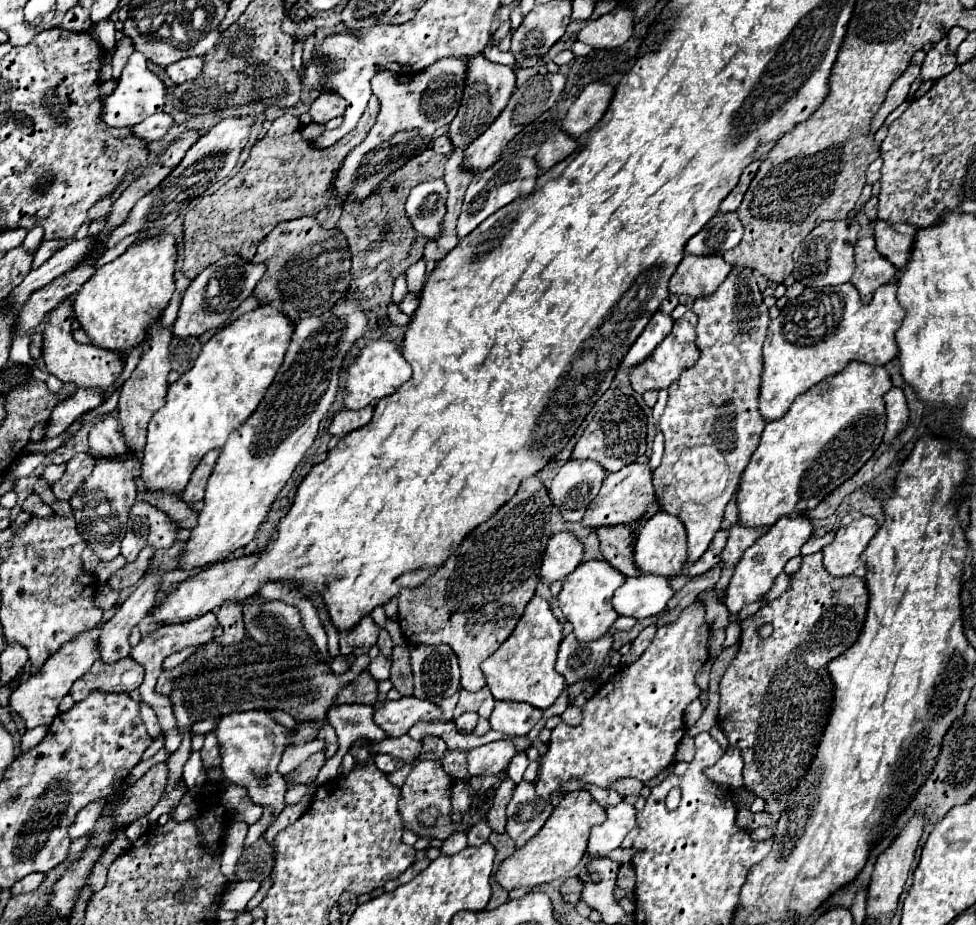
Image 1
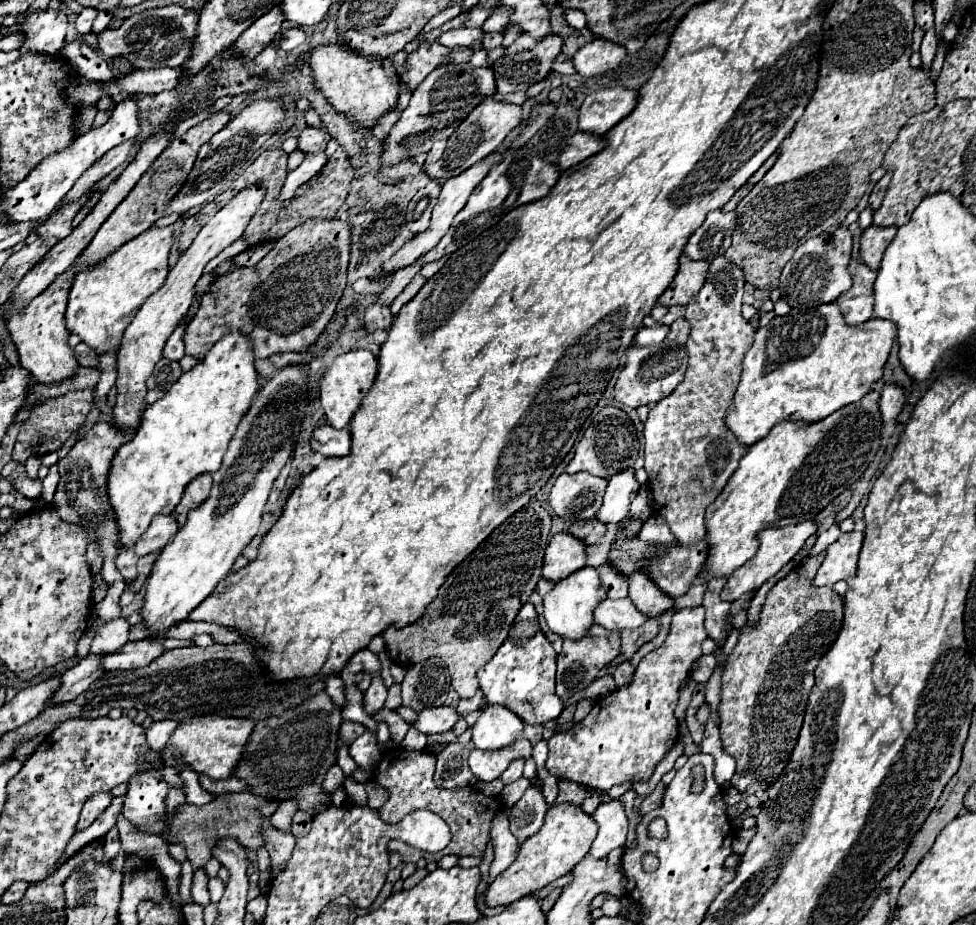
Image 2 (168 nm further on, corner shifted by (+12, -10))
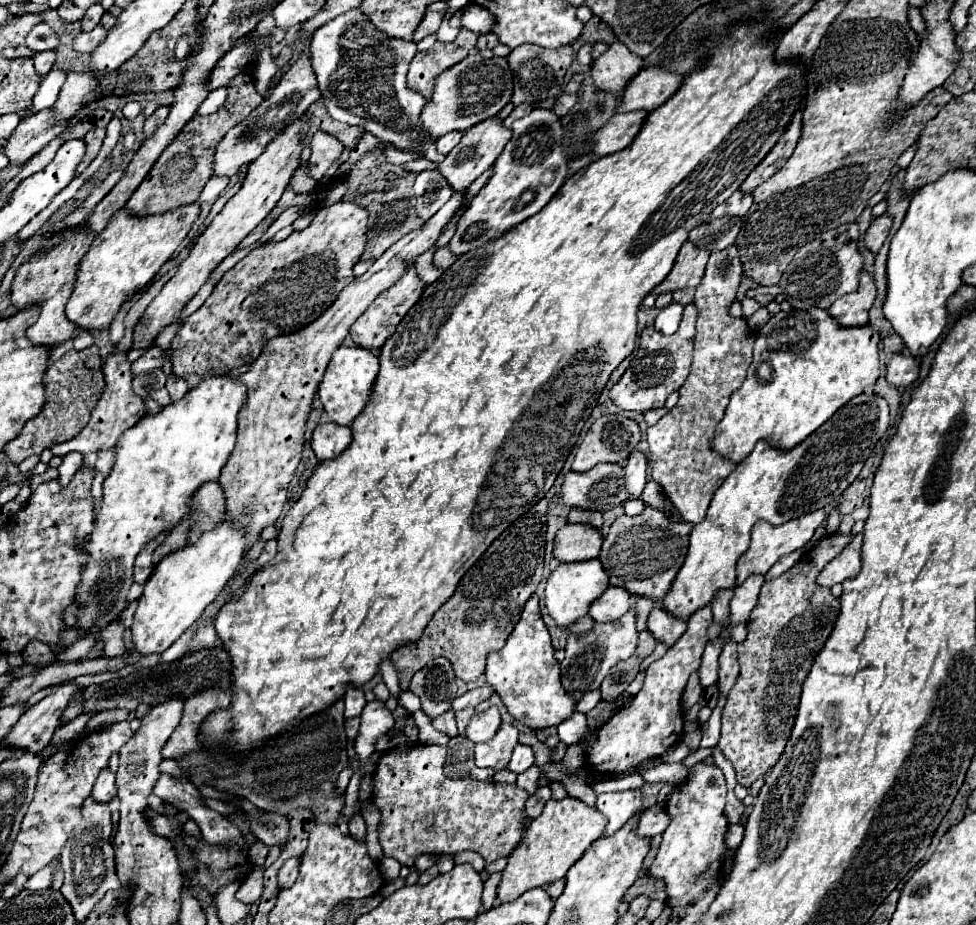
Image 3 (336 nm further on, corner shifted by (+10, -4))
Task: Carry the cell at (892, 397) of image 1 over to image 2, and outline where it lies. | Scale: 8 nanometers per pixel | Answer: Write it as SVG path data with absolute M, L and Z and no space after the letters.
M884 384L882 386L882 398L880 398L880 412L884 422L896 418L904 406L904 390L896 384Z

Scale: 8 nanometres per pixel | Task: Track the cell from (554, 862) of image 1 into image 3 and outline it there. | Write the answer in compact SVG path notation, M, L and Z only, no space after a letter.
M566 796L562 800L548 800L542 814L530 822L524 840L512 850L506 868L502 870L502 880L498 884L498 902L516 900L530 888L544 886L558 878L564 878L568 868L602 836L606 828L606 818L584 802Z

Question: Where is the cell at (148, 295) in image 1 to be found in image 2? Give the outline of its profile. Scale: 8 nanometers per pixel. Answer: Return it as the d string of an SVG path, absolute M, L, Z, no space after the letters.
M172 226L150 228L144 234L132 238L96 264L78 270L70 288L70 300L66 308L66 328L78 334L84 344L92 346L98 354L120 348L122 334L132 322L144 300L162 288L168 276L168 254L174 244Z

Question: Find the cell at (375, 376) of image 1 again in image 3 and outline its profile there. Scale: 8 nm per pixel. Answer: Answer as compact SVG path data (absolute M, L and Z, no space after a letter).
M340 346L334 352L334 356L324 372L324 378L318 386L320 402L326 410L326 414L332 418L332 422L336 422L340 426L350 426L350 422L366 406L368 396L370 396L370 388L376 380L376 374L378 374L378 356L372 350L366 350L360 346L352 346L352 348Z

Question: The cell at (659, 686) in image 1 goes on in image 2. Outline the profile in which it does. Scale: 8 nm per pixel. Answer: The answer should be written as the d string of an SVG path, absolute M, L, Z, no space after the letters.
M702 606L676 610L666 642L642 658L632 682L602 698L582 722L548 740L550 754L546 768L550 774L592 790L610 790L614 784L624 784L632 776L634 782L652 776L656 764L678 740L674 708L678 704L680 684L690 676L692 664L702 656L700 644L708 638L704 614Z

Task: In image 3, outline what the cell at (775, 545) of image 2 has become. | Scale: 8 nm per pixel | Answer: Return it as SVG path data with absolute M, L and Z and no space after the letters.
M816 510L816 512L810 512L806 516L800 516L800 518L794 518L782 526L772 526L768 522L758 522L754 528L752 528L752 544L750 548L740 556L738 560L738 576L736 576L736 584L742 584L750 574L766 574L782 556L786 554L792 554L796 552L798 548L802 548L814 534L814 530L822 524L824 520L824 510Z

